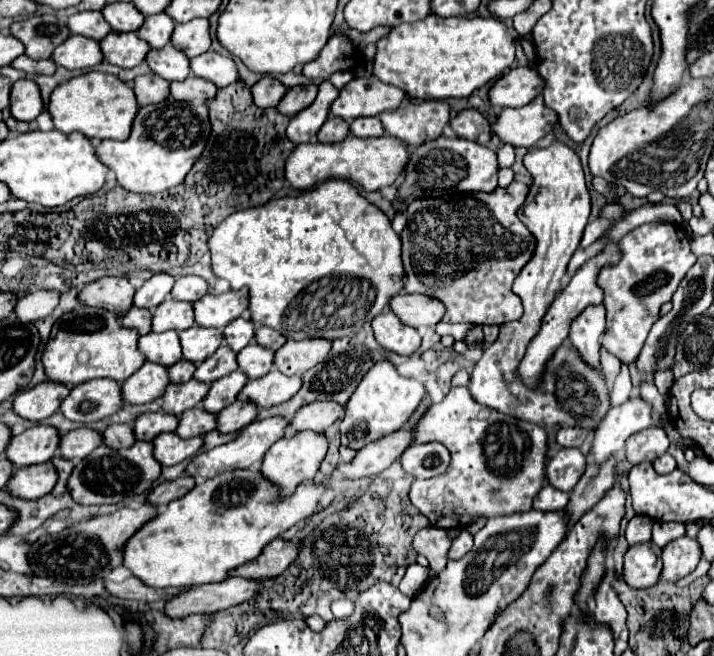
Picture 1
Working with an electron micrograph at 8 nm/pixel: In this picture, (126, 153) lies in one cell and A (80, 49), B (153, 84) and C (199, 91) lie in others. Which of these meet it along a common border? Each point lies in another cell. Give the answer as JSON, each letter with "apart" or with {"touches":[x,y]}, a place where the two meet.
{"A":"apart","B":{"touches":[154,103]},"C":{"touches":[187,101]}}

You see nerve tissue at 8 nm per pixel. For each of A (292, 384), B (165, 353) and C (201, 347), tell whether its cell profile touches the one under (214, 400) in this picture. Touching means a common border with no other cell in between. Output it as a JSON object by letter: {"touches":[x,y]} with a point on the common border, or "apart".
{"A":{"touches":[240,389]},"B":"apart","C":"apart"}

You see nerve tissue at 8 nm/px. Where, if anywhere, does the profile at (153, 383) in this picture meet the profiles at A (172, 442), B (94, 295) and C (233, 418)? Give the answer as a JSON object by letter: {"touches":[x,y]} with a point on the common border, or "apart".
{"A":"apart","B":"apart","C":"apart"}

